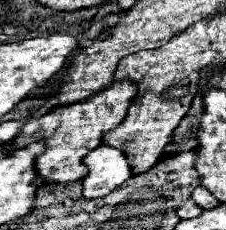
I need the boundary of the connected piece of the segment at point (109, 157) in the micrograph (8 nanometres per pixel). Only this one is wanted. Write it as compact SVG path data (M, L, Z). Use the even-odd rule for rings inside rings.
M103 144L91 150L83 158L83 164L87 166L87 176L83 178L83 198L87 200L107 196L133 176L123 152Z

